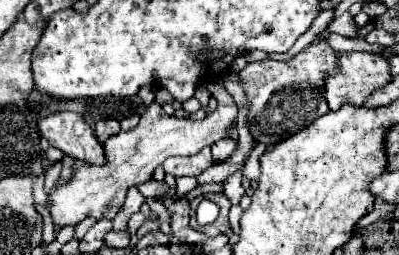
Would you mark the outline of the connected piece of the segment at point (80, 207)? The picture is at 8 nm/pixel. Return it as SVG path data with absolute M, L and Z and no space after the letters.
M208 80L206 86L208 86L208 90L216 96L218 108L216 108L214 112L206 114L202 120L190 120L190 118L174 118L174 116L168 116L168 114L162 110L162 106L158 106L156 102L152 102L152 104L148 106L148 110L142 114L140 124L138 124L136 128L126 130L126 132L122 130L120 134L116 134L116 136L112 136L110 140L106 140L104 144L106 144L106 160L108 160L108 164L104 164L104 166L82 164L82 166L74 172L70 184L60 186L60 188L54 188L52 194L48 196L48 198L50 198L48 210L50 210L52 218L54 218L54 224L56 224L56 226L70 226L70 224L82 222L84 218L108 218L108 220L112 220L112 218L118 214L120 206L124 204L126 190L128 190L130 186L134 186L134 184L142 184L142 182L150 180L152 172L154 172L166 158L170 158L170 156L192 156L192 154L198 154L202 148L212 146L212 144L216 144L216 142L222 140L222 138L228 138L228 130L230 130L230 126L232 126L234 120L236 120L238 108L236 108L232 96L226 92L226 88L222 86L220 80Z

